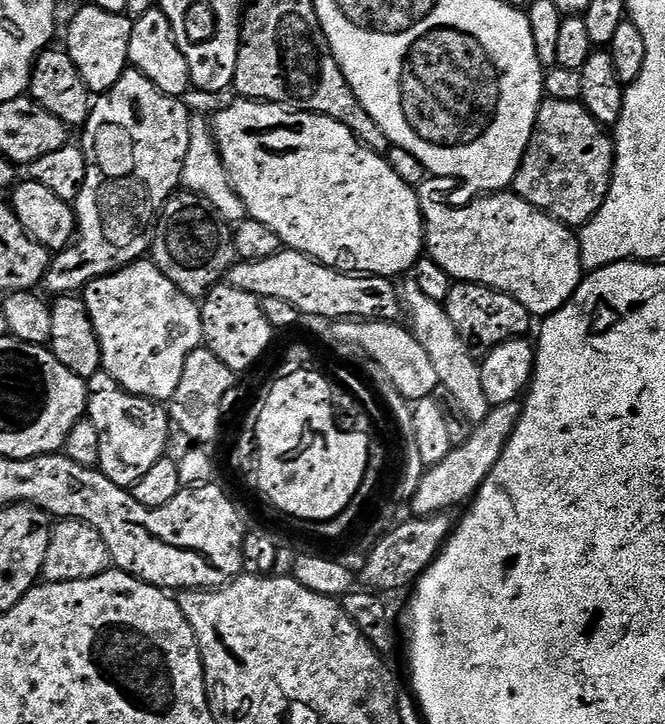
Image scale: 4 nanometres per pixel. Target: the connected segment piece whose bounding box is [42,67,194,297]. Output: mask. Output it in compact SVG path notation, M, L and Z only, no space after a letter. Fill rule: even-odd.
M129 67L109 92L101 92L95 97L92 113L82 126L82 147L88 165L86 182L74 202L78 239L74 246L51 257L42 281L45 293L52 292L53 297L79 293L91 280L116 272L127 264L135 264L151 253L157 217L163 212L165 202L181 187L186 154L190 150L194 117L184 103L181 97L158 90L146 74L134 67Z

